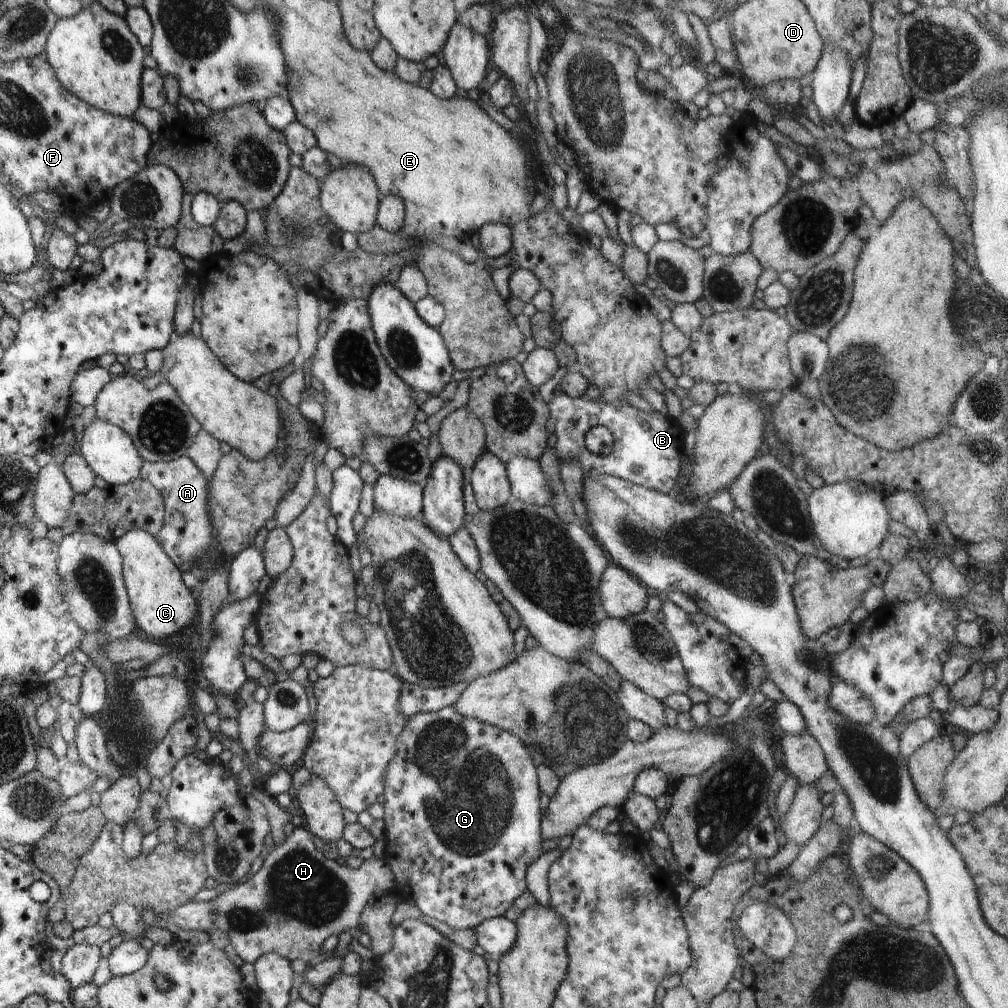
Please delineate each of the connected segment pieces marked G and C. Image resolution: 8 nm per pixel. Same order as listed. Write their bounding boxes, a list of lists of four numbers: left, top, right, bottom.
[[383,705,543,930],[114,529,196,642]]

